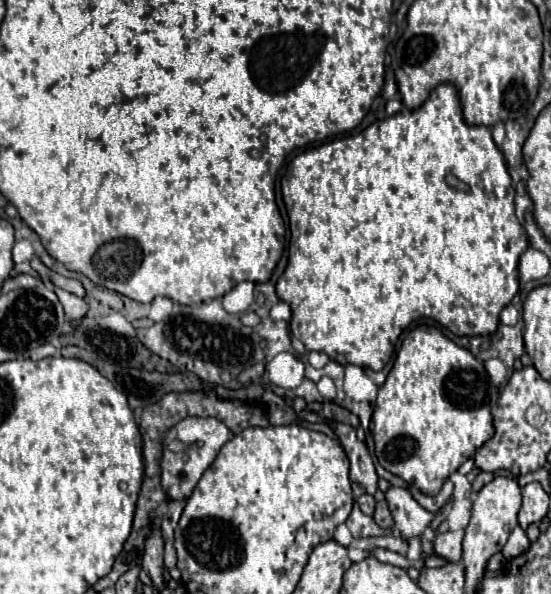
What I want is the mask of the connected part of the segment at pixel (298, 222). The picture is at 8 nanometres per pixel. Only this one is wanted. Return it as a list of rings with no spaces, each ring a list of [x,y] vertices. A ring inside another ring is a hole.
[[[440,84],[432,90],[430,98],[418,108],[402,112],[368,126],[364,132],[356,136],[342,136],[336,140],[330,140],[322,144],[320,148],[310,148],[296,156],[290,162],[288,174],[286,174],[286,190],[284,192],[284,204],[288,210],[288,222],[290,222],[290,246],[288,246],[288,266],[280,280],[276,282],[276,294],[282,302],[290,304],[292,308],[292,320],[290,320],[290,332],[294,338],[302,340],[306,350],[312,352],[324,352],[330,360],[346,366],[356,364],[362,368],[382,370],[386,362],[392,358],[396,342],[402,334],[402,330],[418,318],[432,318],[446,326],[456,336],[484,336],[494,334],[498,328],[498,316],[500,310],[512,302],[520,288],[518,278],[518,258],[528,248],[528,236],[524,228],[518,224],[514,216],[514,186],[504,162],[502,152],[496,148],[490,128],[486,126],[468,126],[462,118],[460,98],[458,90],[452,84]],[[452,182],[464,182],[468,190],[454,188]]]

